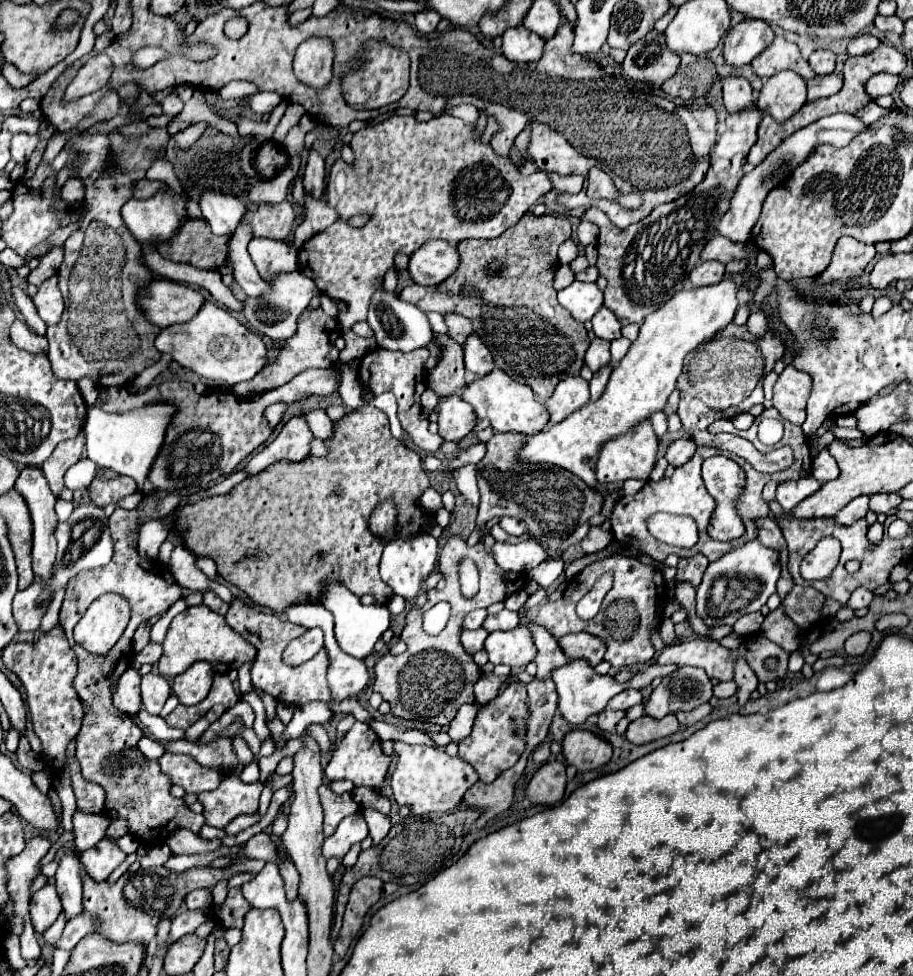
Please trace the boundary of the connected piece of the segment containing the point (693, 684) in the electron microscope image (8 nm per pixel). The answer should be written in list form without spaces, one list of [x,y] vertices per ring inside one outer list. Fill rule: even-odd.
[[[681,667],[663,677],[661,685],[653,689],[645,713],[661,719],[677,711],[691,711],[711,699],[711,681],[703,669]]]

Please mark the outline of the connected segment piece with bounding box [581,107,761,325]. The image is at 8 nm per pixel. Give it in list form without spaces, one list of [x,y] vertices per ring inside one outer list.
[[[757,107],[727,115],[727,131],[717,139],[717,145],[713,147],[711,167],[705,179],[693,189],[693,193],[683,195],[673,203],[655,207],[653,213],[639,223],[633,223],[627,229],[617,229],[611,225],[607,215],[595,207],[587,209],[581,215],[581,221],[591,221],[599,227],[597,269],[601,277],[607,279],[605,307],[609,307],[619,317],[621,325],[641,323],[645,315],[665,305],[677,293],[677,283],[681,287],[681,283],[689,277],[689,271],[699,263],[705,241],[709,241],[709,237],[715,237],[713,225],[719,219],[715,217],[713,207],[717,207],[721,199],[735,193],[743,177],[747,153],[757,141],[759,121],[761,113],[757,111]]]

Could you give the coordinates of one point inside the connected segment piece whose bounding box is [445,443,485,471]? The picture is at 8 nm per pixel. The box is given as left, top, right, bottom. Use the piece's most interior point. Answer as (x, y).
(474, 454)

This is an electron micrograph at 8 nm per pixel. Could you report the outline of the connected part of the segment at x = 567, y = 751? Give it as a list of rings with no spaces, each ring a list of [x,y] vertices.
[[[575,729],[563,739],[563,755],[577,771],[597,769],[611,759],[611,745],[587,729]]]

